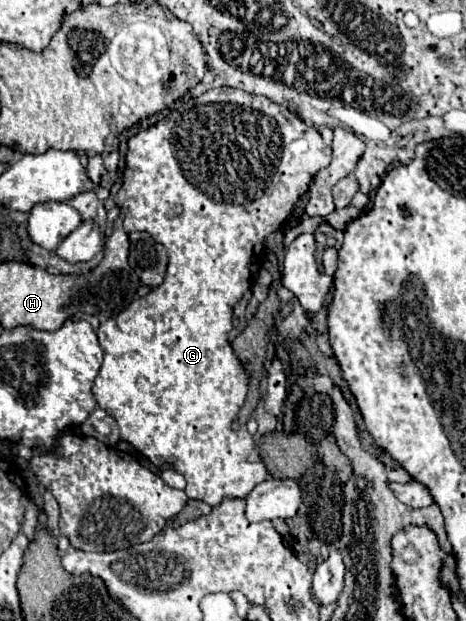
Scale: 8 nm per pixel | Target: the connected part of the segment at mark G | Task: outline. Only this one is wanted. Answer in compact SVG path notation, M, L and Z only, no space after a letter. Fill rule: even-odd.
M231 87L209 89L201 97L193 99L189 103L181 103L181 107L173 109L165 119L161 119L153 127L149 127L149 129L145 129L145 131L141 131L129 139L127 171L125 171L123 185L115 197L117 205L121 209L125 209L125 213L127 213L123 227L127 233L147 231L157 243L161 243L167 249L169 265L167 265L165 281L159 287L153 287L147 297L133 301L123 313L107 319L97 329L99 345L103 349L104 357L101 371L99 371L95 385L93 385L93 395L95 395L97 405L101 409L105 409L117 421L119 431L121 431L121 439L125 439L137 451L141 451L155 467L175 469L175 471L185 475L185 479L187 479L185 493L189 499L199 499L199 501L205 501L211 507L215 507L221 501L225 501L225 497L245 499L257 483L267 479L267 469L261 461L257 461L257 463L247 461L249 453L255 447L253 437L247 431L233 431L231 429L231 425L233 425L233 421L235 421L235 417L237 417L237 413L245 401L245 395L247 395L247 373L243 371L241 363L235 359L235 353L227 341L227 335L233 327L235 303L251 287L251 281L255 281L253 275L258 273L258 269L263 264L263 241L265 241L265 237L269 233L277 231L285 223L291 209L295 207L295 203L301 199L301 195L307 193L309 183L313 181L315 173L319 169L327 167L329 163L331 163L331 149L323 143L323 137L319 135L319 131L315 127L305 125L295 113L291 113L289 109L269 101L267 97L249 95L241 89L231 89Z

